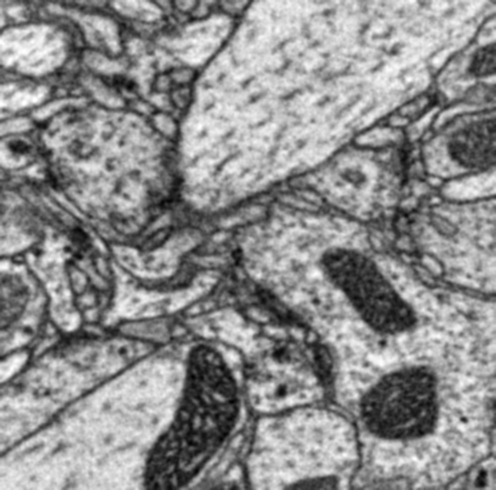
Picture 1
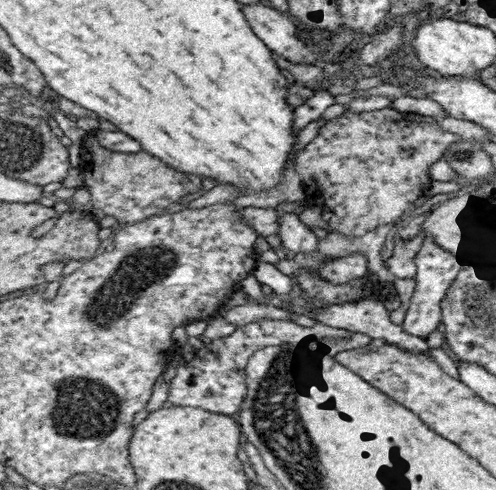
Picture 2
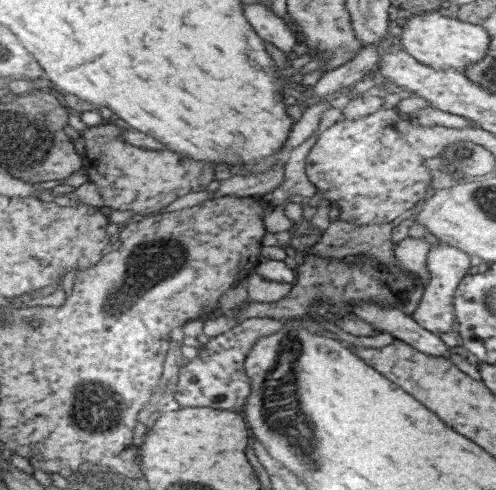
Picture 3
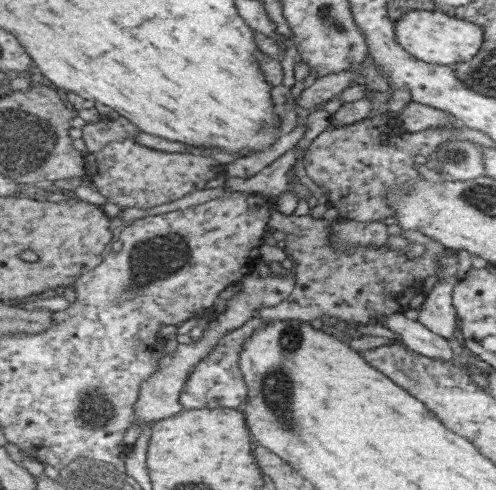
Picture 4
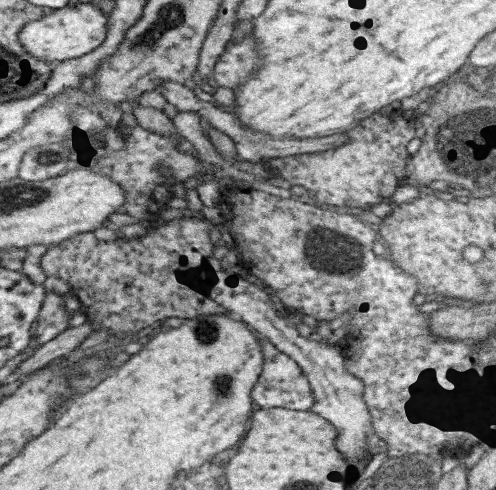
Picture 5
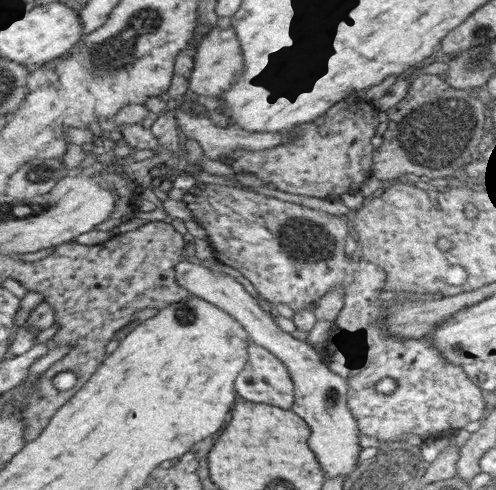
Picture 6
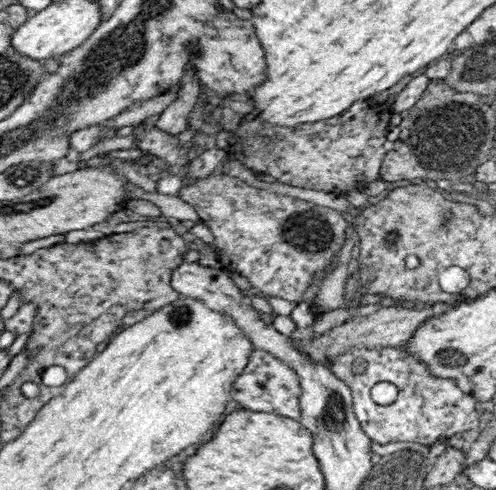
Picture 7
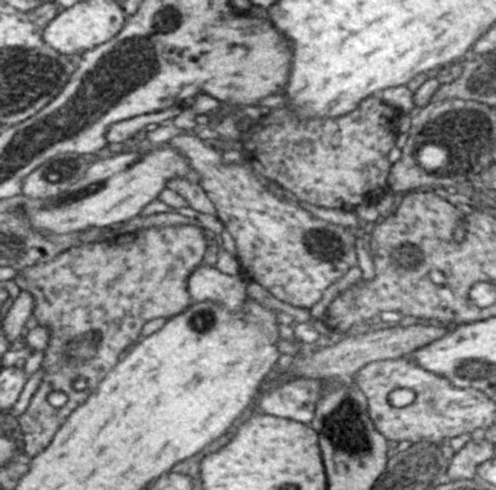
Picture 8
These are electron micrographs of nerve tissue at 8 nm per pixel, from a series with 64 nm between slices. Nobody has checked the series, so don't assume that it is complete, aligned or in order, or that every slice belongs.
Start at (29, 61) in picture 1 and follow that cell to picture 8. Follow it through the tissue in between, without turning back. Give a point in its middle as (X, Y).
(89, 23)

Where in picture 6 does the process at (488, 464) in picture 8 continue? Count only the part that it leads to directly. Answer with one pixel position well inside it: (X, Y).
(495, 462)

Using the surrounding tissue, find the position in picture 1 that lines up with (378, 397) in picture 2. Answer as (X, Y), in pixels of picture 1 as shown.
(104, 389)

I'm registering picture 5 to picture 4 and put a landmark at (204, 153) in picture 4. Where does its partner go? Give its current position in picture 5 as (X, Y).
(291, 153)

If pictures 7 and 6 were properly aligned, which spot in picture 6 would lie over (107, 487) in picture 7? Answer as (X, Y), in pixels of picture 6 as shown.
(126, 481)

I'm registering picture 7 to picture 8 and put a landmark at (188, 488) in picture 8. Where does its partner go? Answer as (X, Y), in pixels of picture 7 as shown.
(165, 487)

